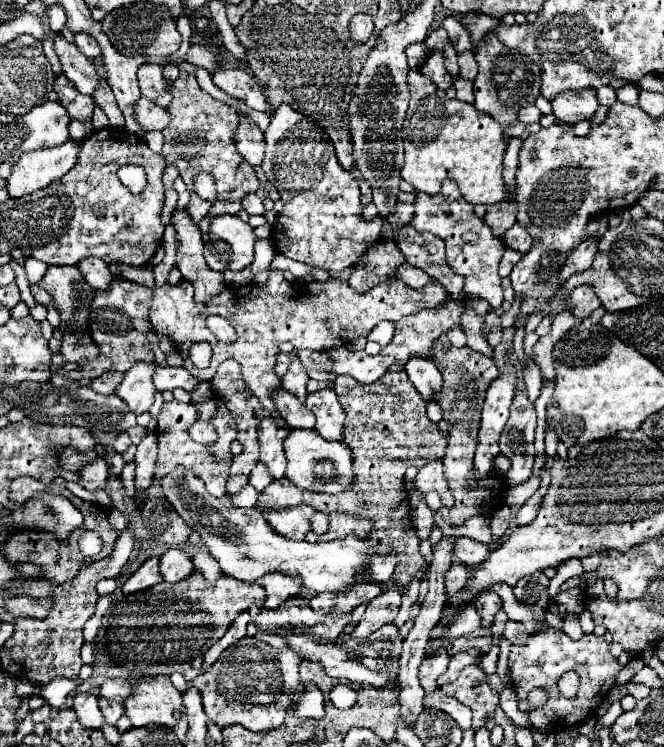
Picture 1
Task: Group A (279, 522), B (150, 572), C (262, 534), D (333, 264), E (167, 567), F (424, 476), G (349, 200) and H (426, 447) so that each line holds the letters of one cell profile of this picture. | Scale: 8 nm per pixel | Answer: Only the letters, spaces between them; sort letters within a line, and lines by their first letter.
A
B
C
D G
E
F
H

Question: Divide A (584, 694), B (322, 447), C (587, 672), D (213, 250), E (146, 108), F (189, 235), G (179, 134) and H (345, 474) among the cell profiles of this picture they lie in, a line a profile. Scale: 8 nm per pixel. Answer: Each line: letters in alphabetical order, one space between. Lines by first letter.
A C
B H
D
E
F
G

